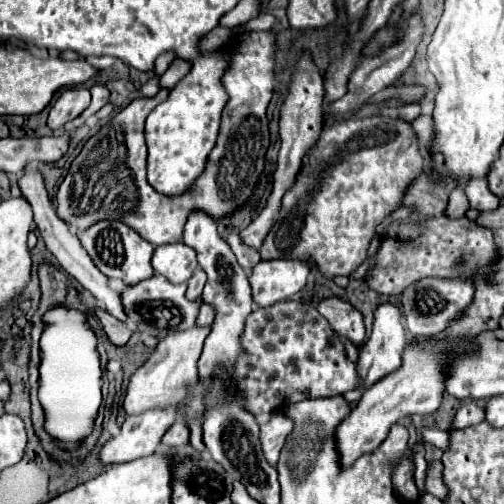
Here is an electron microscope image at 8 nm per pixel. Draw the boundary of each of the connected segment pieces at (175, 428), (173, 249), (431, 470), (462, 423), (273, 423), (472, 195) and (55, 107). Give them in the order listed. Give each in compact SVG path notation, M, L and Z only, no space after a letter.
M177 421L175 425L169 427L169 431L163 435L163 445L165 447L185 447L189 445L189 427L183 421Z
M169 243L155 249L151 265L157 273L165 275L173 283L185 283L197 267L197 253L185 243Z
M429 461L425 471L425 491L445 501L445 493L449 493L449 489L445 489L445 481L441 477L441 461Z
M465 403L463 407L457 409L453 417L453 429L465 429L469 425L481 423L483 421L483 409L477 407L475 403Z
M273 415L267 423L261 425L261 449L269 465L277 465L279 449L285 443L287 433L291 431L293 423L285 415Z
M477 177L465 183L465 195L469 199L469 205L477 211L489 211L497 207L497 197L489 191L487 181L481 181Z
M82 85L63 87L59 92L55 103L51 105L49 119L47 119L47 125L53 131L61 129L67 121L71 121L77 115L81 115L83 109L89 105L89 99L91 99L89 91Z

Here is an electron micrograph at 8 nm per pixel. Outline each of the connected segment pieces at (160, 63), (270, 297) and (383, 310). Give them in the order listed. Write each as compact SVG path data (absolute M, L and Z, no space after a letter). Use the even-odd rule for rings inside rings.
M165 51L165 53L161 53L161 55L157 57L157 61L155 61L155 71L157 71L159 75L163 75L165 69L171 65L171 61L173 61L175 57L177 57L177 55L175 55L173 51Z
M273 259L259 261L249 277L253 301L261 307L289 299L307 283L309 267L301 259Z
M393 303L377 305L377 309L373 313L371 337L361 347L359 363L357 363L357 373L359 373L363 387L371 387L375 381L379 381L381 377L395 371L401 365L401 353L403 353L405 345L407 345L407 331L401 323L401 313L399 313L397 305L393 305Z

